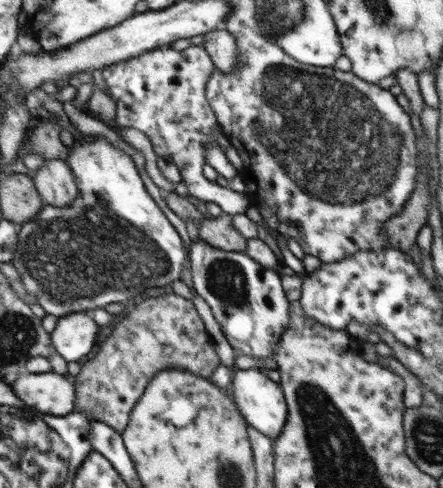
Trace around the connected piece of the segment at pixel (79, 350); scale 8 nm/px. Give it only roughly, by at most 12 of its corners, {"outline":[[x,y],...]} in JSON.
{"outline":[[90,311],[57,319],[51,334],[66,362],[88,355],[100,331]]}

